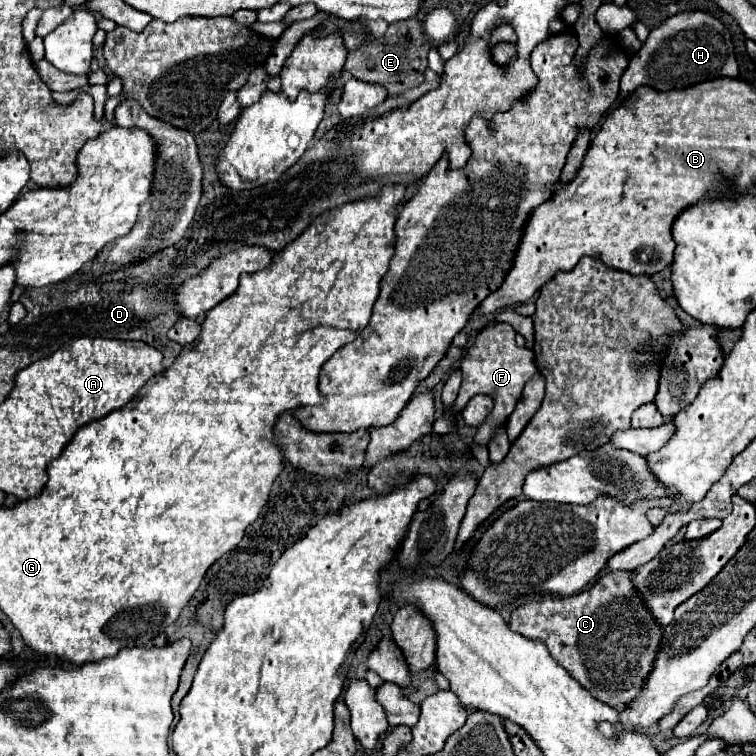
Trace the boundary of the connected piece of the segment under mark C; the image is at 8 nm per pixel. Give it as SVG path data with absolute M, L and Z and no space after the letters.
M610 572L578 594L546 594L534 598L518 606L508 622L512 632L542 640L552 658L566 668L582 688L618 712L626 708L642 690L642 684L646 684L662 640L662 626L650 616L646 604L642 604L642 598L634 592L632 574L634 572Z

